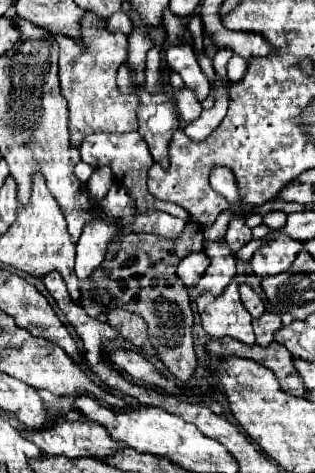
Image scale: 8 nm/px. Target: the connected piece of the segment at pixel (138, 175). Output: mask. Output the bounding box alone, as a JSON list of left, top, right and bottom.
[80,133,192,221]

